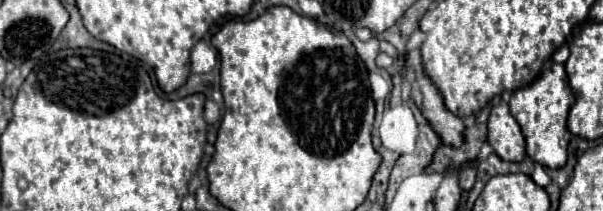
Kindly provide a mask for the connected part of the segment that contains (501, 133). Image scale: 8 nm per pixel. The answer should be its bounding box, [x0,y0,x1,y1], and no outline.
[487,102,525,162]

